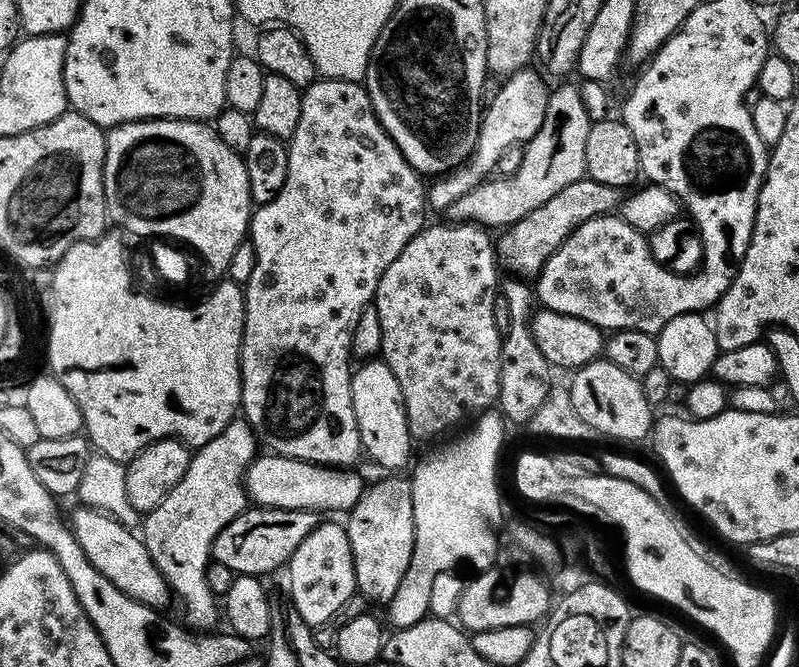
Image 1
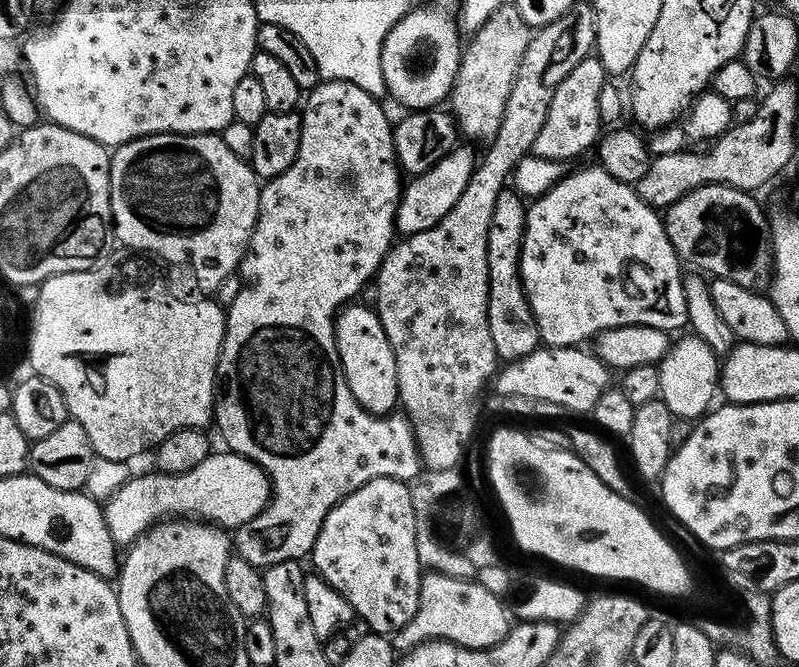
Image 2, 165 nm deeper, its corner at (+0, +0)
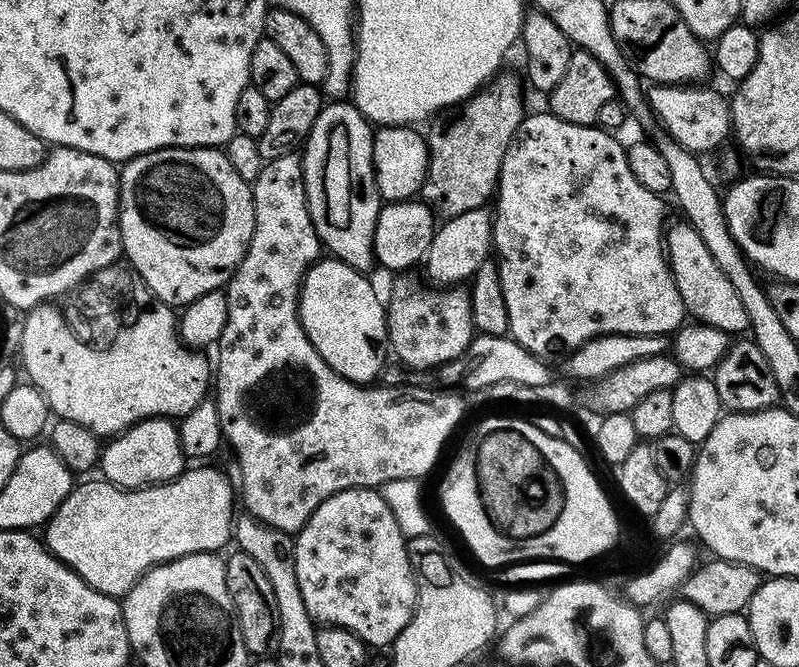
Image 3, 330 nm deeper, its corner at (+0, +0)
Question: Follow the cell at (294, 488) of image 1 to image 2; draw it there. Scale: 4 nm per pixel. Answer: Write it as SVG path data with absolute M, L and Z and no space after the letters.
M227 450L213 451L194 470L177 476L151 470L145 476L133 475L103 505L110 538L118 546L130 546L154 524L169 518L199 518L225 530L242 527L262 514L272 499L272 480L255 460Z

